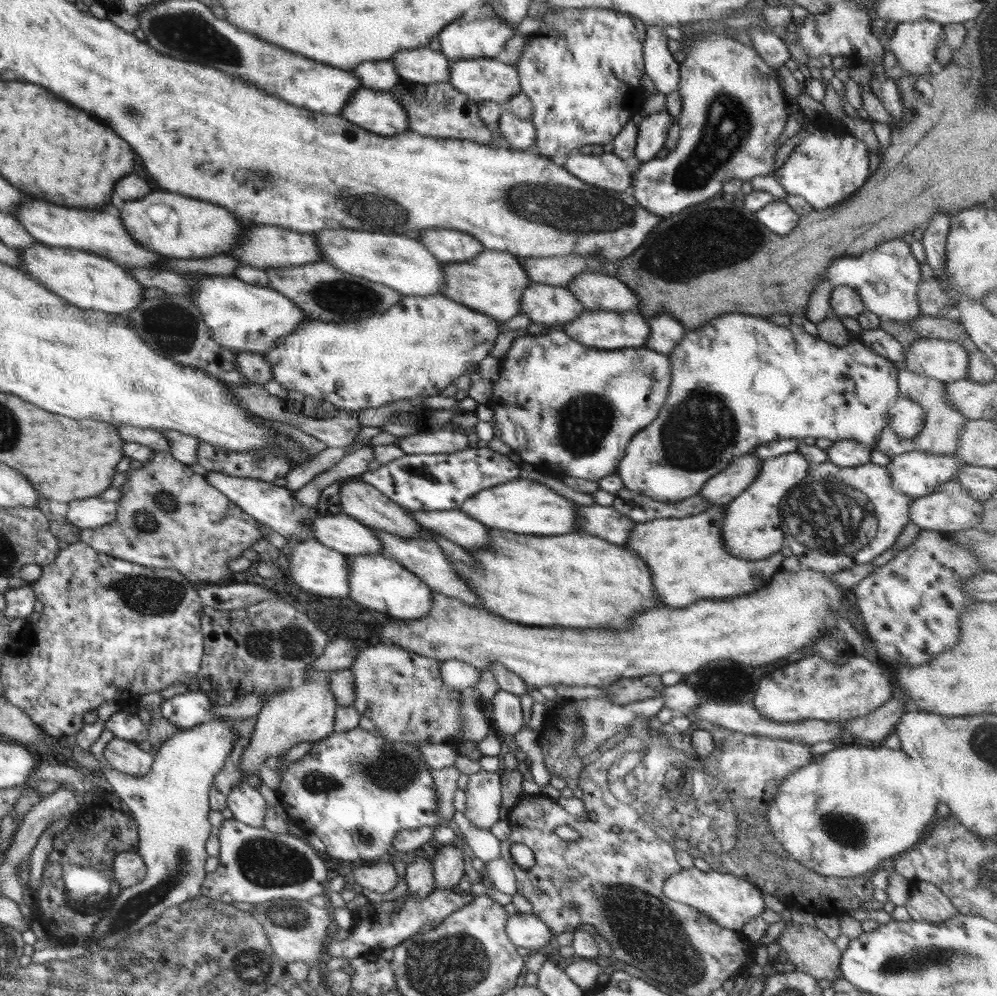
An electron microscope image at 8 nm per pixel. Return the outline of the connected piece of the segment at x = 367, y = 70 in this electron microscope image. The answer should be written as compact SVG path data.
M391 60L362 63L358 68L352 70L352 72L354 76L359 78L361 86L377 91L389 92L389 90L395 87L395 84L398 84L398 81L401 79Z

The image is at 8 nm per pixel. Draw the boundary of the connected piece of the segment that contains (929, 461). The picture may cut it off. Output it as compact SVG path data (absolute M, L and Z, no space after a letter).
M920 451L905 452L904 454L891 457L890 463L885 467L888 469L888 474L891 476L892 486L902 494L906 494L910 497L918 498L923 497L929 494L932 494L934 491L938 490L941 486L944 486L948 481L952 481L956 472L959 471L959 468L965 464L965 462L958 458L954 453L953 454L932 454L925 453Z

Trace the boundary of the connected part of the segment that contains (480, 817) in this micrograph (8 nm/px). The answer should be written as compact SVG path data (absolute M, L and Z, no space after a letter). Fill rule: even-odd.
M480 771L470 774L464 790L466 809L463 810L467 818L476 828L491 828L499 821L502 802L502 784L500 771Z

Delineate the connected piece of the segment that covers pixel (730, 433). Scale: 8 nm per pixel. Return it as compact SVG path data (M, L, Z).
M743 312L724 314L724 316L716 317L699 329L687 331L684 338L667 355L671 360L672 375L668 396L656 419L632 437L616 472L621 478L623 486L628 490L639 492L648 498L662 502L680 501L683 498L698 494L708 479L722 472L736 458L752 453L756 447L778 439L804 439L807 436L812 436L816 439L829 438L834 442L853 440L874 448L881 432L888 426L888 410L891 406L894 406L896 399L899 397L897 380L900 370L894 365L895 362L878 355L878 353L868 348L864 342L860 340L851 341L843 347L838 347L810 335L801 326L794 323L782 327L775 325L771 320L766 320L766 318L750 316L750 314L744 314Z

